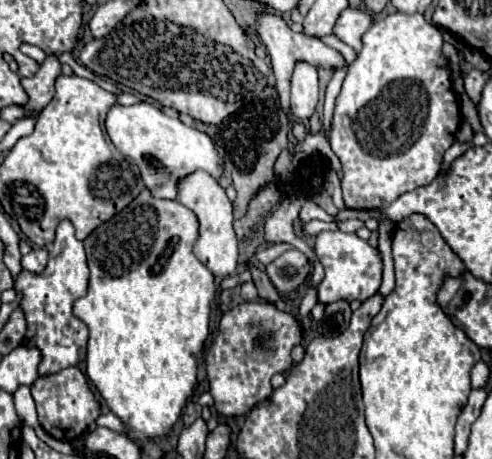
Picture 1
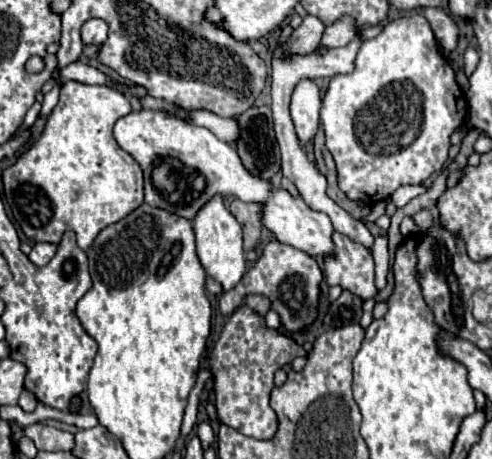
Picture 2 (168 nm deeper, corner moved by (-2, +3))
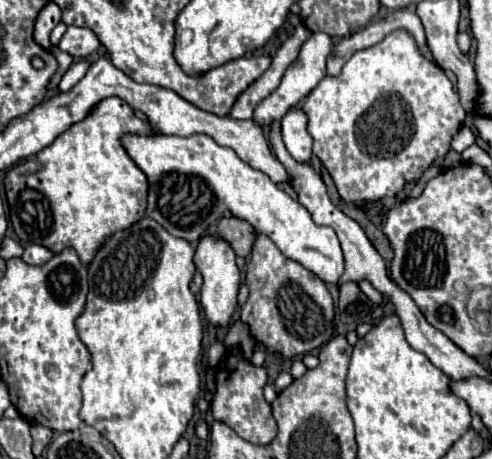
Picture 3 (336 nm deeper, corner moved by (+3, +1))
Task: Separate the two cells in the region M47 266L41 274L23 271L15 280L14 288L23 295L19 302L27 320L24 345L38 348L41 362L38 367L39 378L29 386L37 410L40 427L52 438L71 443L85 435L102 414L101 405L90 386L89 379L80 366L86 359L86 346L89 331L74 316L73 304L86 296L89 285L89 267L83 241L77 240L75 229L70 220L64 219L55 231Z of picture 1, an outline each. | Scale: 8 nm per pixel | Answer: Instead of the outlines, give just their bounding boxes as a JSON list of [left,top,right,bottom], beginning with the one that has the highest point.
[[14,219,89,376],[29,365,102,443]]

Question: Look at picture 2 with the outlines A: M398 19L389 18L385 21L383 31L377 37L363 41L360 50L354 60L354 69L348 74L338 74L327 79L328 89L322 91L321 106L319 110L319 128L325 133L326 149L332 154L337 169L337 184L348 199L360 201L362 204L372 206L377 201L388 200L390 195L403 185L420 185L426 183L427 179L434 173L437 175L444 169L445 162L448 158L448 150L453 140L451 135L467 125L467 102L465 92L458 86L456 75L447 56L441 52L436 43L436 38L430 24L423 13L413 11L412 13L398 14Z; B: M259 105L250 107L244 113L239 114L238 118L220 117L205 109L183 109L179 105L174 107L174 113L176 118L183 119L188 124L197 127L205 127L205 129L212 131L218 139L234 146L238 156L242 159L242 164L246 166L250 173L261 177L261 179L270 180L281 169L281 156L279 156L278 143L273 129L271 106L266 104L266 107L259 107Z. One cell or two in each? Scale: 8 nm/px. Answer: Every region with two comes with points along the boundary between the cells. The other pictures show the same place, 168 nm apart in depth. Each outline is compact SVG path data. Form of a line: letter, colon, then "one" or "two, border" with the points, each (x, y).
A: one
B: two, border (237, 118), (239, 131), (234, 145)

